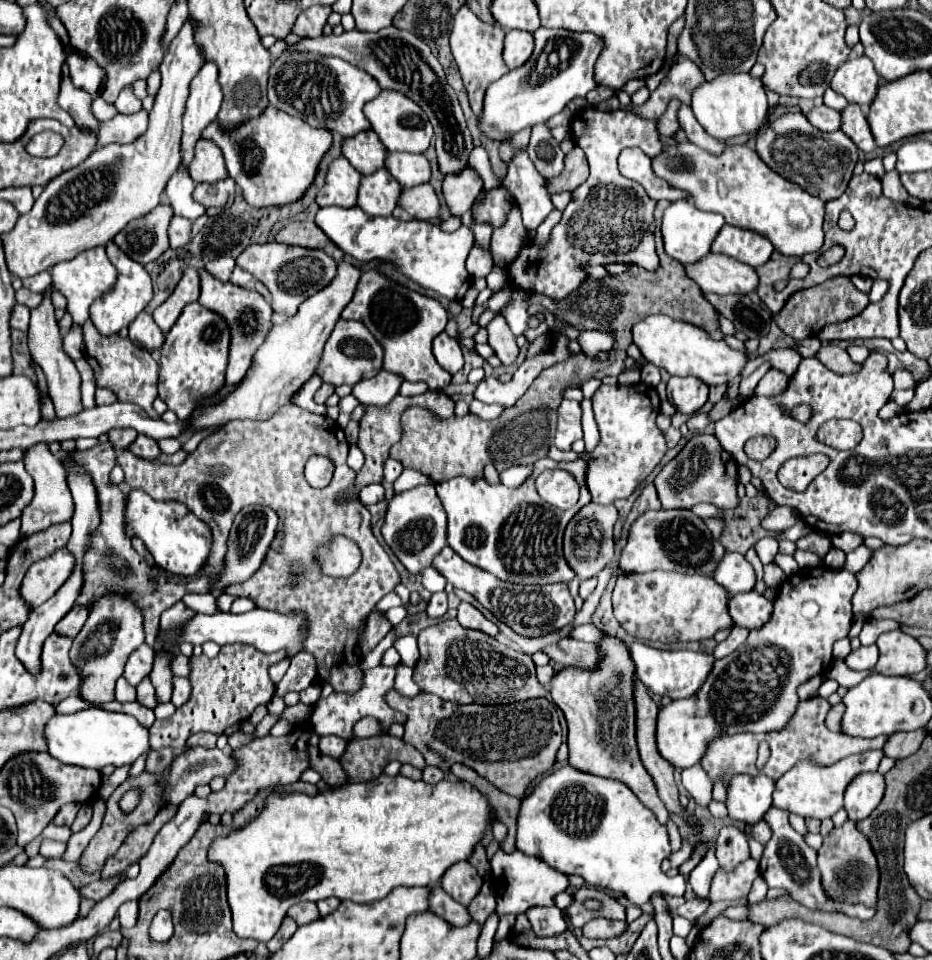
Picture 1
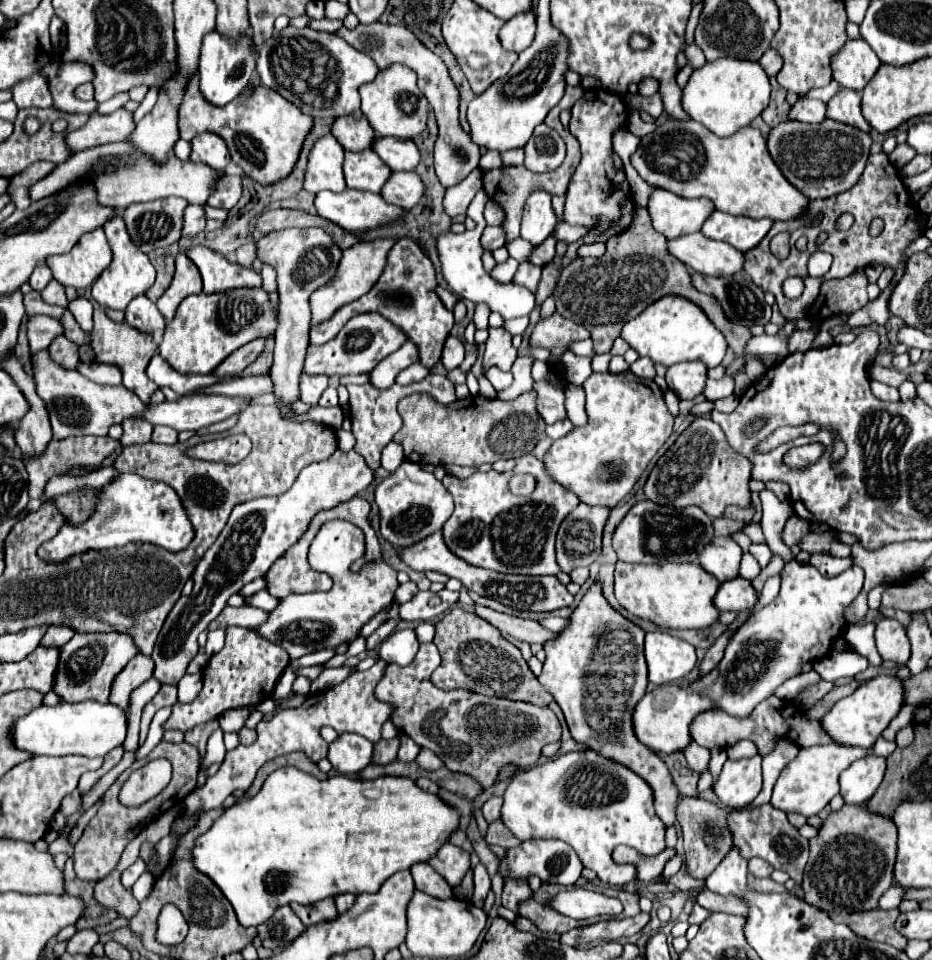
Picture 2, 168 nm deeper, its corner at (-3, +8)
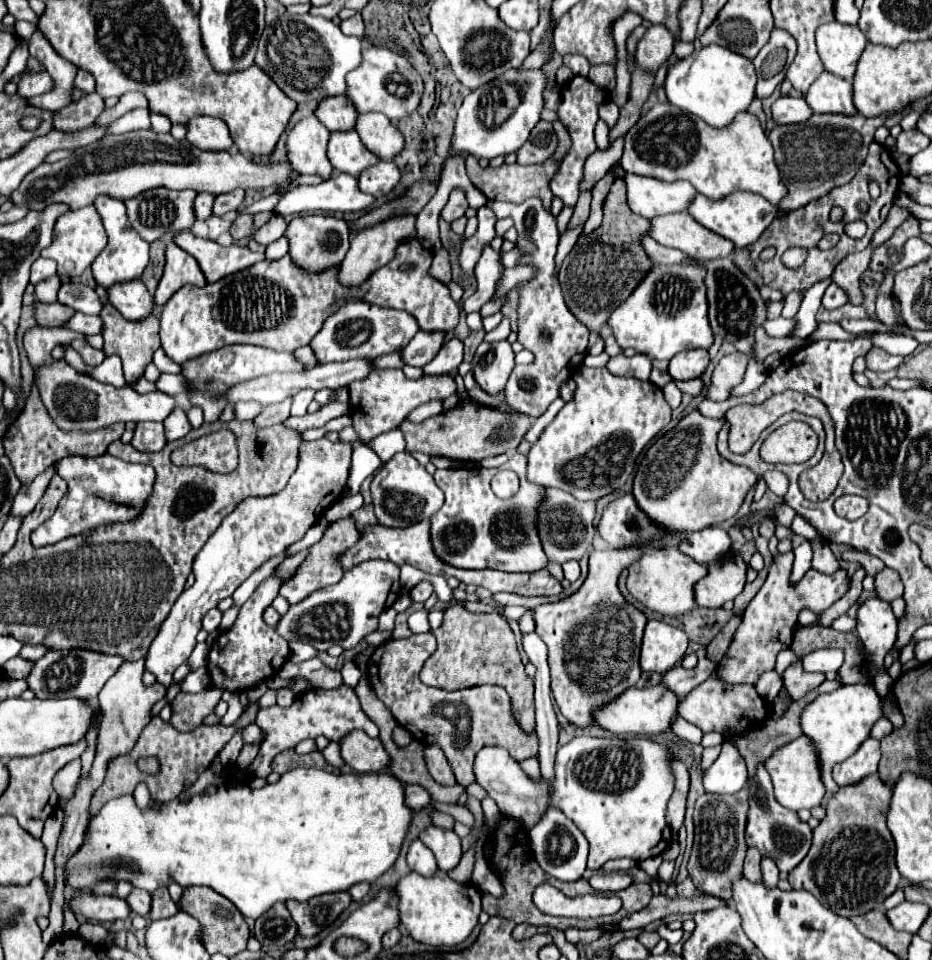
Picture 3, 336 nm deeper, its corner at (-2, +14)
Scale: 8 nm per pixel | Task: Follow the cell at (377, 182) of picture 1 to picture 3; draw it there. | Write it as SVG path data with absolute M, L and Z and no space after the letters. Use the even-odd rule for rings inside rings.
M332 131L328 139L328 159L334 169L342 173L350 173L354 177L360 175L362 169L378 163L378 157L372 155L358 133L352 131Z

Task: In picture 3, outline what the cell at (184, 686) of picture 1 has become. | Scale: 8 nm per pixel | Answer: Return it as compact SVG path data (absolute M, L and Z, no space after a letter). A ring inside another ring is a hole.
M202 667L202 669L198 669L198 671L194 671L186 677L186 681L182 683L182 689L188 691L188 693L198 693L198 691L208 689L210 685L212 683L210 683L210 677L208 677L208 671L206 671L206 667Z

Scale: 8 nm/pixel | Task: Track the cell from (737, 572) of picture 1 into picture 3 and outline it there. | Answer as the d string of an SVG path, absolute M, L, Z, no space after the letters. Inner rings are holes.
M706 527L696 533L688 533L680 541L678 549L700 565L708 565L730 551L730 537L722 527Z

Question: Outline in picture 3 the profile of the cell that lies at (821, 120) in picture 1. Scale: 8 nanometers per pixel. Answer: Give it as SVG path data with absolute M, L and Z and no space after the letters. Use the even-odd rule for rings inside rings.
M780 97L772 103L772 121L776 125L792 125L792 123L804 123L812 115L812 109L806 105L802 97Z

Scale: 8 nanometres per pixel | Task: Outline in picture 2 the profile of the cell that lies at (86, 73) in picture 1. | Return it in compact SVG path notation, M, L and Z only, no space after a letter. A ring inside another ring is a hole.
M63 63L59 67L59 75L49 81L51 95L55 99L55 107L71 113L87 113L95 111L97 101L81 101L73 97L73 89L81 83L93 81L93 69L85 63Z

